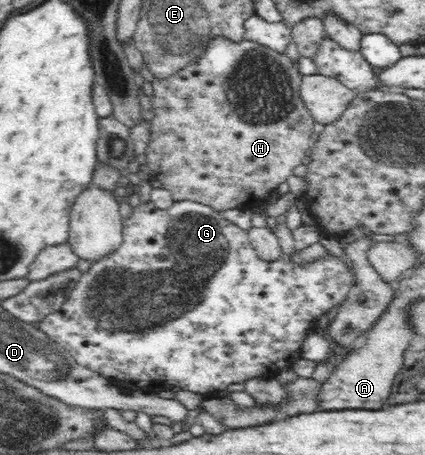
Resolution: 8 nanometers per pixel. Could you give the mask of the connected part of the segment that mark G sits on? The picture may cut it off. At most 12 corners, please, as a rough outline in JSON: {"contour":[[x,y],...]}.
{"contour":[[150,200],[37,328],[106,382],[288,369],[355,275]]}

